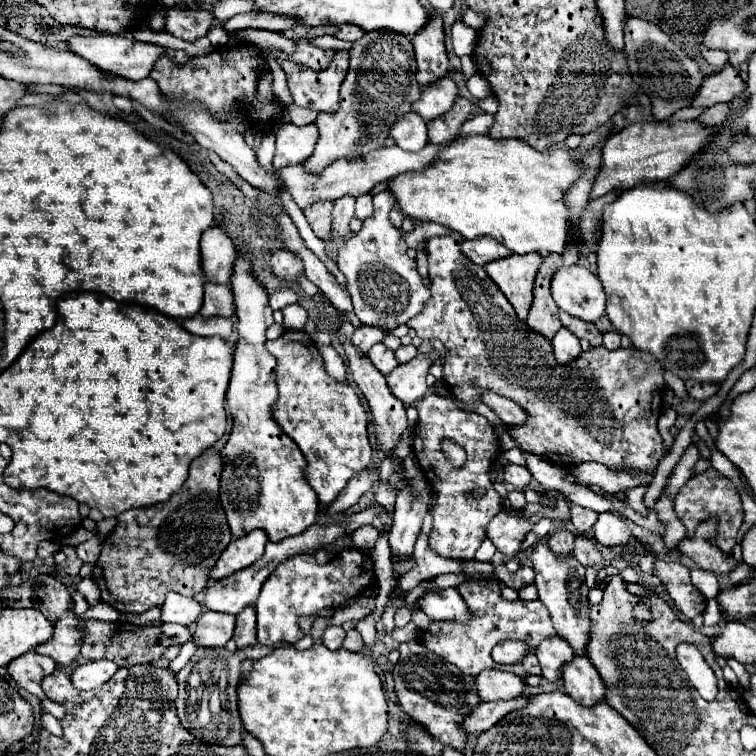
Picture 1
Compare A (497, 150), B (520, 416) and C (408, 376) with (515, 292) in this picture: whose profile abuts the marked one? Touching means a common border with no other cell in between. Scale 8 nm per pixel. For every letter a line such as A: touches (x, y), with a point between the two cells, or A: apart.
A: touches (524, 253)
B: apart
C: apart

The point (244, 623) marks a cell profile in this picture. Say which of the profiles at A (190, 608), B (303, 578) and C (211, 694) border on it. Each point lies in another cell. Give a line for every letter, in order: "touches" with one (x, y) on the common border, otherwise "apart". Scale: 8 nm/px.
A: apart
B: touches (255, 623)
C: touches (248, 646)

